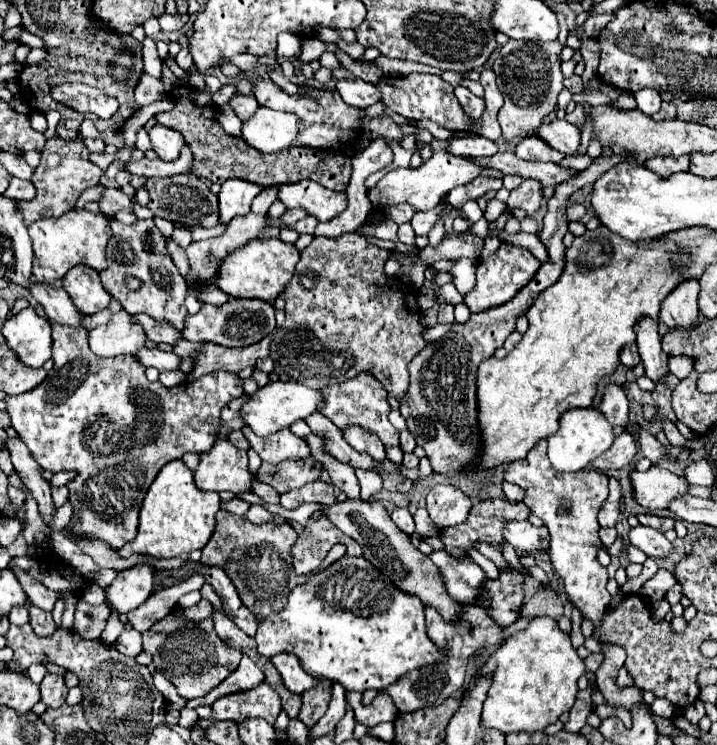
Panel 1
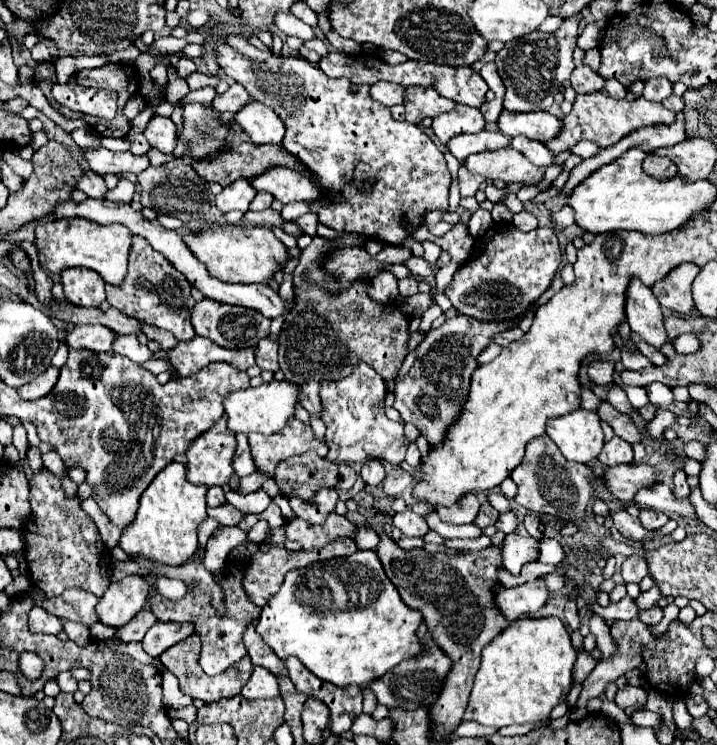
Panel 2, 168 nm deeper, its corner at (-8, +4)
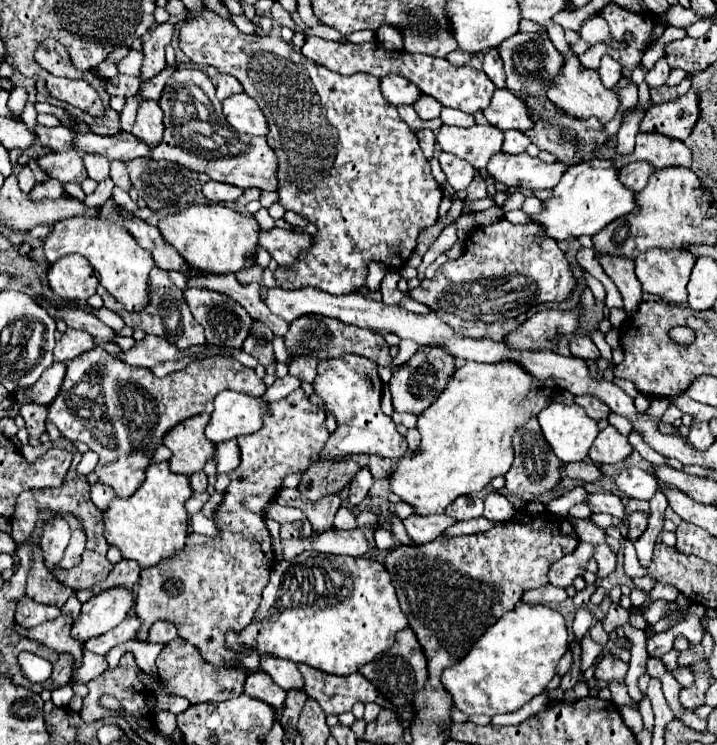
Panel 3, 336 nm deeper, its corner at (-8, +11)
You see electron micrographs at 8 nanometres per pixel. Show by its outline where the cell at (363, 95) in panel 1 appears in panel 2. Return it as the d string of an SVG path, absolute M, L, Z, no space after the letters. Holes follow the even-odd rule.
M380 81L376 85L372 85L370 89L372 99L380 101L386 107L394 107L404 103L404 87L396 85L396 83L388 83L388 81Z

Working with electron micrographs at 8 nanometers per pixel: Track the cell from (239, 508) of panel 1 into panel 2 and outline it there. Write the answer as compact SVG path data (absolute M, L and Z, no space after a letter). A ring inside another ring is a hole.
M212 487L212 489L208 489L208 493L206 493L206 503L208 503L208 507L224 505L224 491L222 491L222 487Z

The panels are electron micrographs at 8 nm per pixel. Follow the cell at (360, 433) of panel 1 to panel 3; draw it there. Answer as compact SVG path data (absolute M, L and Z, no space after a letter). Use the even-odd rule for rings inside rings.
M368 466L360 468L360 472L352 478L348 502L350 502L350 504L360 504L360 502L366 498L366 494L368 494L368 490L370 490L372 484L374 484L374 478L372 478L372 474L368 472Z

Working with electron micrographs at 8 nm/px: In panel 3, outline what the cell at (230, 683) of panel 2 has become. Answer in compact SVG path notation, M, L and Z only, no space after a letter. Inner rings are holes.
M176 638L168 642L162 652L156 658L158 666L158 676L170 686L172 694L184 696L190 700L190 704L200 704L200 702L222 702L234 696L242 694L244 682L246 682L246 670L242 668L216 668L204 662L198 654L198 648L188 644L184 638Z

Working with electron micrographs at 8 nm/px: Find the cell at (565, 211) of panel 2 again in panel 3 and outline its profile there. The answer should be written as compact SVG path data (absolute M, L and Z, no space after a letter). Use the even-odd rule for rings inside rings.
M528 196L522 204L522 210L528 214L542 214L544 212L544 202L538 200L536 196Z

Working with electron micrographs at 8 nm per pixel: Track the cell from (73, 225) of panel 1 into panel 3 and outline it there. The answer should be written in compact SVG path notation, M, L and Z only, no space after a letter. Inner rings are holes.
M82 216L60 220L52 226L48 238L44 240L44 254L50 264L62 256L80 254L92 264L100 284L116 300L120 300L120 304L124 304L126 310L140 310L148 304L148 272L152 270L154 264L152 254L144 250L134 240L134 236L114 220Z

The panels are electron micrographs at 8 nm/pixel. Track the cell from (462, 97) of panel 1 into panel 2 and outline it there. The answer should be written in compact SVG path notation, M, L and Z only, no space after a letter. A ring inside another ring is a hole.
M456 105L450 113L444 113L432 119L432 131L442 141L442 145L446 145L448 139L454 135L482 131L484 123L486 123L484 117L474 107Z

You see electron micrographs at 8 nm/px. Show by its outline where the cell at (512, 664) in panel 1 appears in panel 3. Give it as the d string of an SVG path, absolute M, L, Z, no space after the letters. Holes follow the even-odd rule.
M520 602L484 632L464 660L444 670L442 684L452 694L456 708L468 716L516 712L546 690L566 650L568 638L562 614L550 606L528 606Z

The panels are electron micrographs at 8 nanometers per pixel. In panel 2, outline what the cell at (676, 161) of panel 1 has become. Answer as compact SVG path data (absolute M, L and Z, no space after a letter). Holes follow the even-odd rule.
M646 155L644 163L642 163L642 169L644 169L646 175L656 177L656 179L660 179L660 181L672 179L672 177L676 175L676 165L674 165L670 159L656 157L656 155Z

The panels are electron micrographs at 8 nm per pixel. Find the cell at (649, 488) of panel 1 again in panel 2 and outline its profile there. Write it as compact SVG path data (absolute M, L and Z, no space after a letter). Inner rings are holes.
M644 463L616 465L602 475L602 485L612 493L612 497L620 499L622 503L632 503L632 495L636 495L640 487L650 487L656 481L656 475L658 471Z

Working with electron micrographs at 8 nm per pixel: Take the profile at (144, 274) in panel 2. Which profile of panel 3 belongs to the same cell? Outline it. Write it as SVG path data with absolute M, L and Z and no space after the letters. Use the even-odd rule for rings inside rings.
M154 264L152 272L150 272L150 278L148 278L148 290L150 290L150 302L144 310L140 312L128 312L124 308L120 308L120 302L116 298L112 298L108 294L106 288L98 288L98 294L102 296L104 300L104 306L114 310L116 314L120 314L126 322L126 326L132 326L132 328L140 328L144 330L146 334L154 334L154 336L162 336L166 338L168 342L174 342L178 348L188 348L188 346L194 346L194 344L204 344L204 328L192 318L190 314L190 308L188 308L188 302L184 300L184 292L180 288L174 286L172 278L168 276L168 270L162 270Z

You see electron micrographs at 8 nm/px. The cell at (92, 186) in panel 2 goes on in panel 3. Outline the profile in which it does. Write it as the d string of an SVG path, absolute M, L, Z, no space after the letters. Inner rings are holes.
M50 152L38 158L38 164L46 170L50 178L60 182L82 184L88 178L84 162L76 152Z

